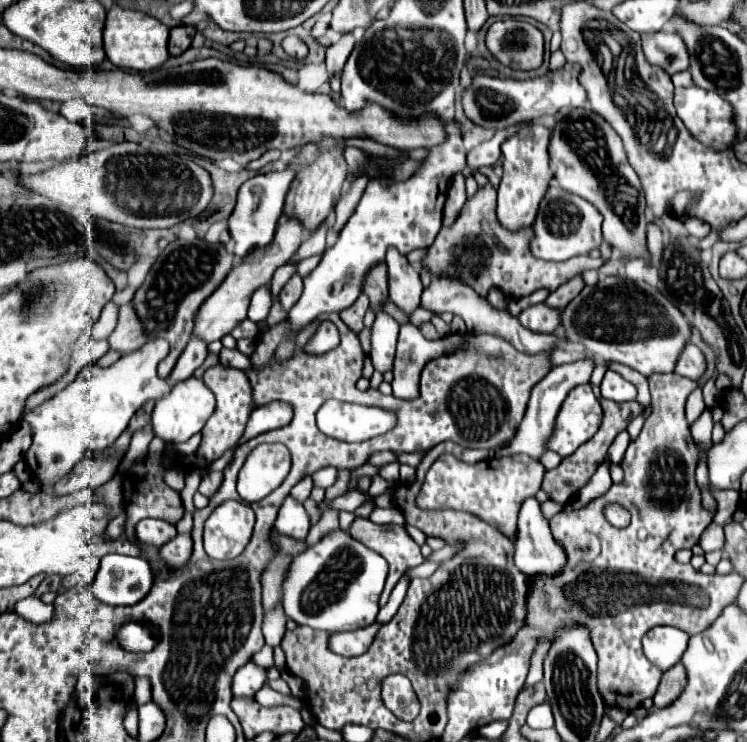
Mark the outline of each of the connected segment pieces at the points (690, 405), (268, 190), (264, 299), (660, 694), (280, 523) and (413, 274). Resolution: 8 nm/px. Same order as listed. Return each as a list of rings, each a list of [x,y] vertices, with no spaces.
[[[697,387],[687,399],[687,421],[693,423],[695,417],[701,415],[703,409],[705,409],[705,403],[703,403],[703,395],[701,395],[701,387]]]
[[[287,165],[285,169],[279,171],[259,173],[241,185],[237,195],[237,205],[229,217],[229,231],[235,241],[233,253],[237,257],[245,257],[247,253],[253,253],[255,249],[261,249],[273,241],[277,221],[283,213],[283,201],[293,179],[295,179],[295,167]]]
[[[265,285],[261,289],[255,291],[255,295],[251,297],[251,307],[249,307],[249,313],[247,317],[253,321],[253,323],[265,323],[267,315],[269,315],[269,309],[271,309],[271,285]]]
[[[677,663],[673,669],[665,671],[661,677],[661,685],[653,697],[655,707],[667,707],[671,705],[681,693],[683,687],[687,685],[687,671],[683,667],[683,663]]]
[[[287,497],[279,509],[275,531],[281,535],[291,535],[293,539],[305,539],[309,531],[309,515],[301,503],[293,497]]]
[[[395,247],[387,249],[385,263],[389,269],[389,299],[407,315],[419,307],[423,285],[415,267]]]

